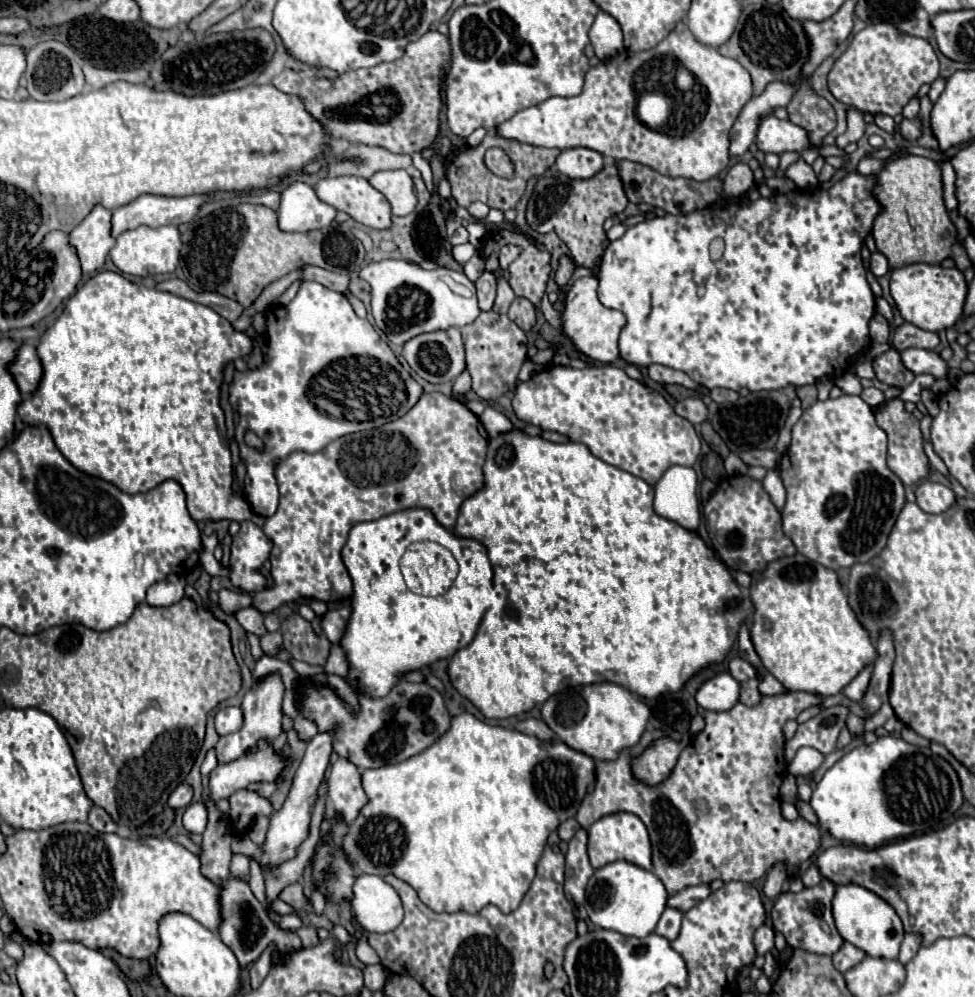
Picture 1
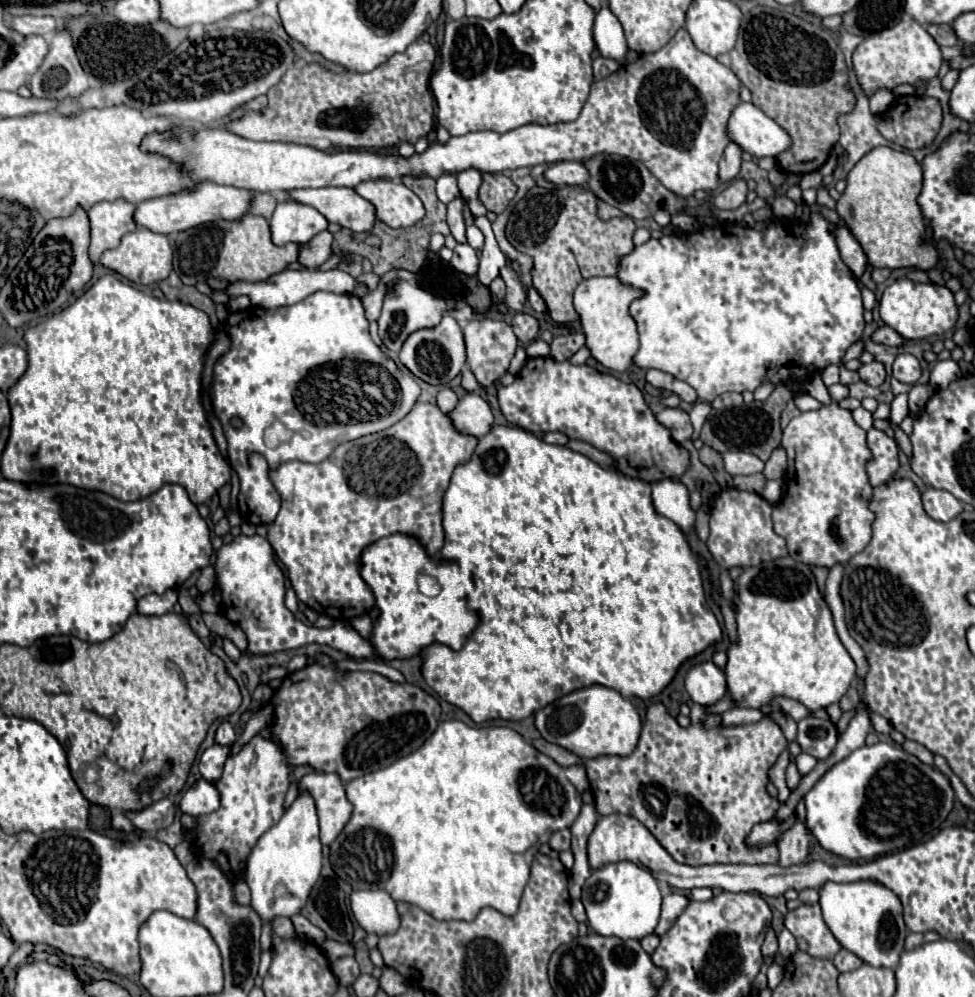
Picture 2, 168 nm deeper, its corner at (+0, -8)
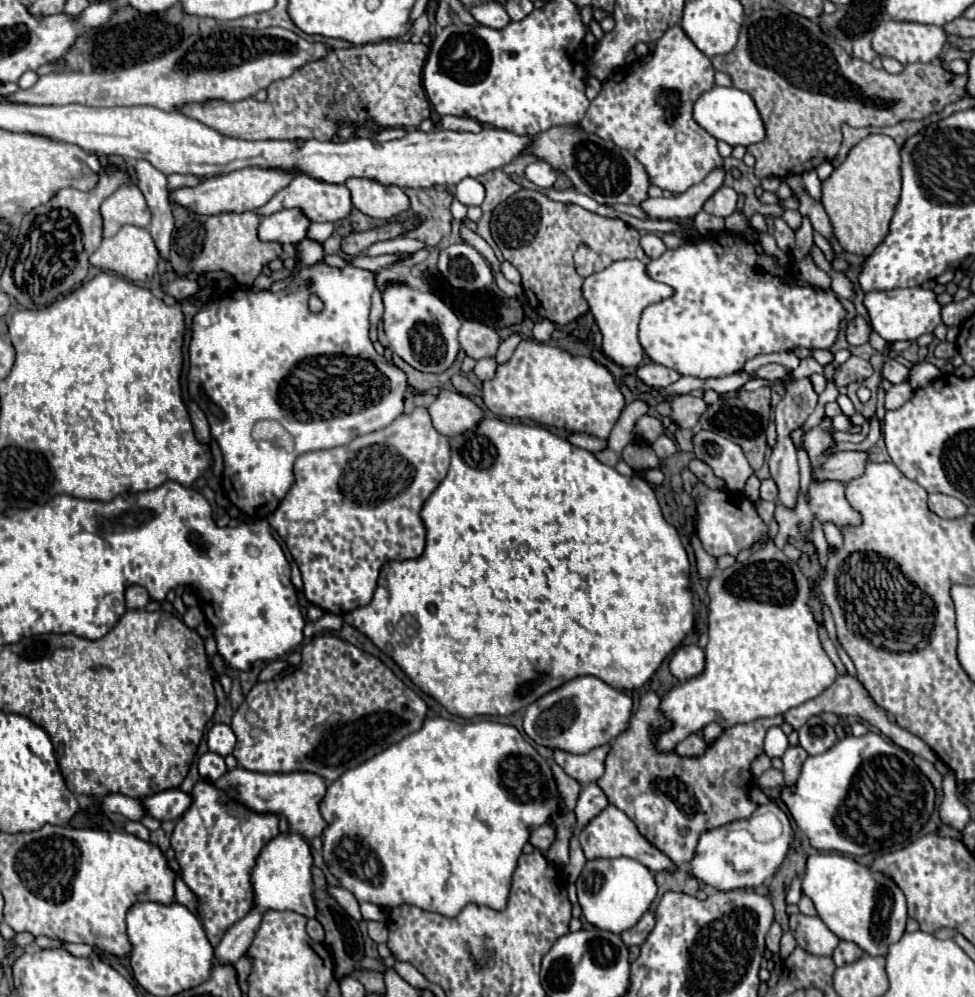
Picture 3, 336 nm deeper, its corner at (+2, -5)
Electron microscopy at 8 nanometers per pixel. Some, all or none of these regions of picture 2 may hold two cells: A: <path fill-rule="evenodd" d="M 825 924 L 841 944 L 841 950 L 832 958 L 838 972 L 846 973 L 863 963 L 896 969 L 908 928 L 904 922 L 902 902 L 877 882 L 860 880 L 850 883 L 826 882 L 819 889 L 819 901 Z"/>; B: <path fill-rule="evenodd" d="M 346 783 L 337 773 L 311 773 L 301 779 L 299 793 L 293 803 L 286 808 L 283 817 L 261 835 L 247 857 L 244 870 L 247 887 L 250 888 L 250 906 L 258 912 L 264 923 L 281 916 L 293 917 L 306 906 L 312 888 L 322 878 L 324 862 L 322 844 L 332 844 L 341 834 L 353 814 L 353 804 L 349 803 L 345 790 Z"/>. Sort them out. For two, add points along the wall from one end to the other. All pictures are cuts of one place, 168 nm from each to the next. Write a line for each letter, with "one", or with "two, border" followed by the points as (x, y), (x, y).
A: two, border (841, 947), (852, 951), (863, 962)
B: two, border (300, 791), (306, 789), (312, 795), (318, 820), (319, 839), (322, 843)

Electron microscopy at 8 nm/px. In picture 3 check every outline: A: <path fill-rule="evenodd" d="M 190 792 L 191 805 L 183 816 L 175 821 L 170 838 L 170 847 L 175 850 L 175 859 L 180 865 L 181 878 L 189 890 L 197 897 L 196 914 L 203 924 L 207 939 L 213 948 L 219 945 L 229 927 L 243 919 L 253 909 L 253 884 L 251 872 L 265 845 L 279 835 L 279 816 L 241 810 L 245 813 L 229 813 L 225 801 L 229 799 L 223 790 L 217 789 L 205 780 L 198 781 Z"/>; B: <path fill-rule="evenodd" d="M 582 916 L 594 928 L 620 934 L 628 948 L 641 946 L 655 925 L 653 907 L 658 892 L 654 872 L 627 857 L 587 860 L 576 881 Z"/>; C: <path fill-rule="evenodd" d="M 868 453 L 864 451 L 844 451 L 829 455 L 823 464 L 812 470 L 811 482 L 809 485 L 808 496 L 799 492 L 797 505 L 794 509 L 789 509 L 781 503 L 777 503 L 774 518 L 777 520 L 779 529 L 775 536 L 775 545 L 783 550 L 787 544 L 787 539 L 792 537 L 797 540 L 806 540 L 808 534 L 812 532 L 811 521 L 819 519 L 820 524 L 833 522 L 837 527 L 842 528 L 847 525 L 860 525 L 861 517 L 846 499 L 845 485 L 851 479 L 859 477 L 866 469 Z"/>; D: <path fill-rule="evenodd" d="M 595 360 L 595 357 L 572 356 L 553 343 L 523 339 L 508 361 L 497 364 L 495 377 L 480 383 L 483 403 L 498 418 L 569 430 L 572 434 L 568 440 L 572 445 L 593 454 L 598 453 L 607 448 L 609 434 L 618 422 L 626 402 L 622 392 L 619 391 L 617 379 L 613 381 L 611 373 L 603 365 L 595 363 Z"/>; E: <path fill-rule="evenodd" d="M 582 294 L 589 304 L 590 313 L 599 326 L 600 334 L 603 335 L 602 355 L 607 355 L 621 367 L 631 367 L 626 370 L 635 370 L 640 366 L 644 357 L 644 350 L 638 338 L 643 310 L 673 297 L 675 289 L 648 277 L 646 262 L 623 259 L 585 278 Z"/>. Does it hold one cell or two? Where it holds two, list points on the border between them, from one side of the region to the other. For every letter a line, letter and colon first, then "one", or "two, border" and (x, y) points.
A: one
B: two, border (652, 909), (648, 909), (629, 928), (619, 933)
C: two, border (811, 481), (839, 480), (843, 483)
D: two, border (572, 432), (583, 432), (607, 440)
E: one

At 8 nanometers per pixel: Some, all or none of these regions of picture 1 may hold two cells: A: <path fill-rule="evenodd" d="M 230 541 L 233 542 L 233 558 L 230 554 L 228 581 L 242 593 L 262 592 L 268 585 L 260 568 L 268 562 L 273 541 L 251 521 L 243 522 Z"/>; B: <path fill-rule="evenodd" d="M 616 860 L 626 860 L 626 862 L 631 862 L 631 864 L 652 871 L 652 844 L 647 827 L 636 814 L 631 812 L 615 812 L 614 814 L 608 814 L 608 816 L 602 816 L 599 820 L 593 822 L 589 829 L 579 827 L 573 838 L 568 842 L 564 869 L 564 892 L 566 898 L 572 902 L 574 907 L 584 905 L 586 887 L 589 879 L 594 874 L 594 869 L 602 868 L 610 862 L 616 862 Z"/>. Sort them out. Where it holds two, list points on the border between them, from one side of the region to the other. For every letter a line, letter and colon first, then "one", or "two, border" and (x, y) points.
A: one
B: two, border (586, 829), (588, 859), (594, 868)

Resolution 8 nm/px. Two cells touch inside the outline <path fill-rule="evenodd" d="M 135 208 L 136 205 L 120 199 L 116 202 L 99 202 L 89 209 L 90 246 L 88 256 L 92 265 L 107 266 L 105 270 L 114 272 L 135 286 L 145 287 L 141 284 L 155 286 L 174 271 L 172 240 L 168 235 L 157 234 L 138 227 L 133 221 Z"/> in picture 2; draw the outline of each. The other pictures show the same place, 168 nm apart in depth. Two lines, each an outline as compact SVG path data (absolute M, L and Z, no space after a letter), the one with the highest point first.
M123 199L116 202L99 202L88 211L90 246L88 256L94 266L99 266L101 256L106 250L115 249L121 238L137 230L133 221L136 205Z
M138 227L134 232L125 234L117 248L106 250L101 256L99 266L107 266L105 270L114 272L135 286L145 287L141 284L153 284L155 286L174 271L173 258L174 251L170 236Z

